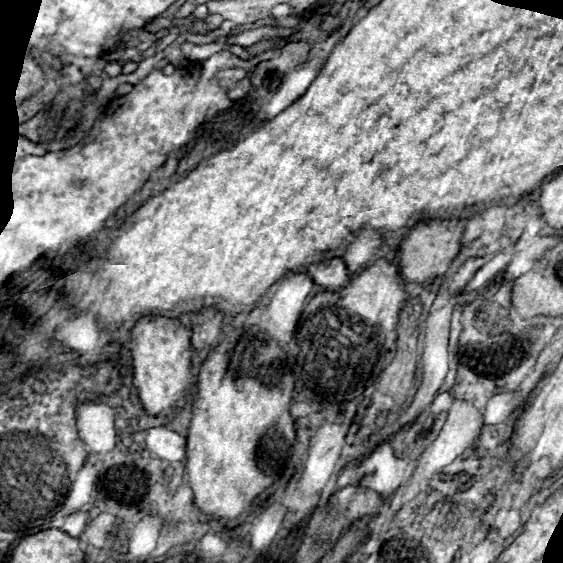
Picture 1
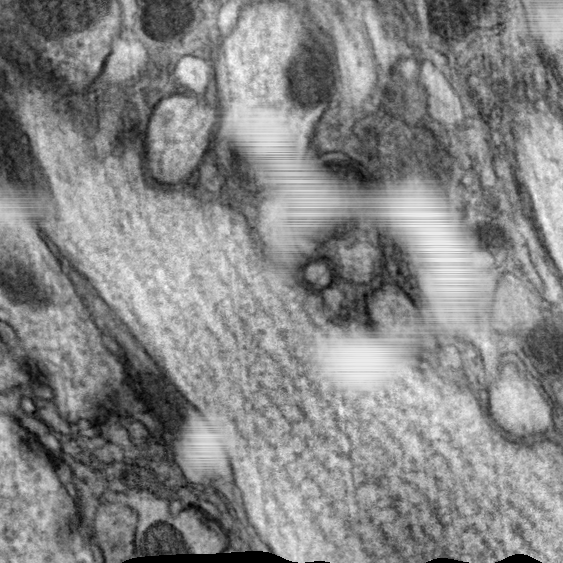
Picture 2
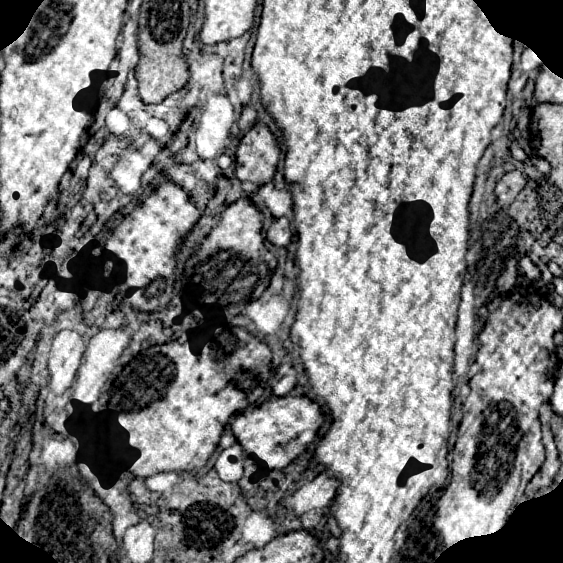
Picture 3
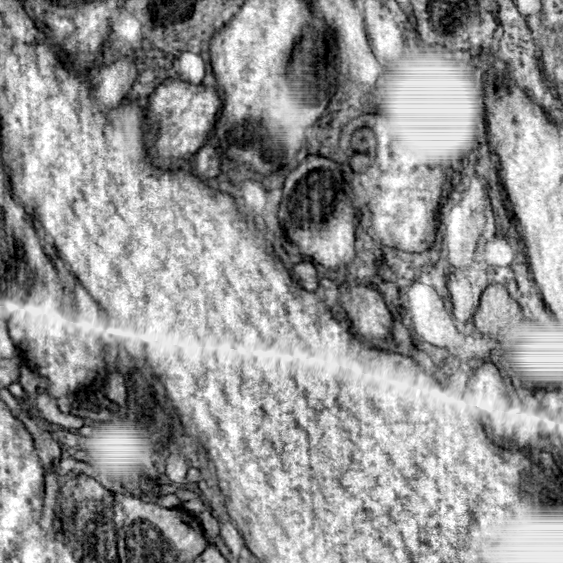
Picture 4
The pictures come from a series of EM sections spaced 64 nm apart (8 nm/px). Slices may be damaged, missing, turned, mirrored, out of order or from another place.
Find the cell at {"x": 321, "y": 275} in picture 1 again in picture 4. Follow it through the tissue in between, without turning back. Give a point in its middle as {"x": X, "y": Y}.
{"x": 305, "y": 272}

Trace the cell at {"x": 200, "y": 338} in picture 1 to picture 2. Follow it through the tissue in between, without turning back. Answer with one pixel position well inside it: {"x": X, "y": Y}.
{"x": 211, "y": 178}

